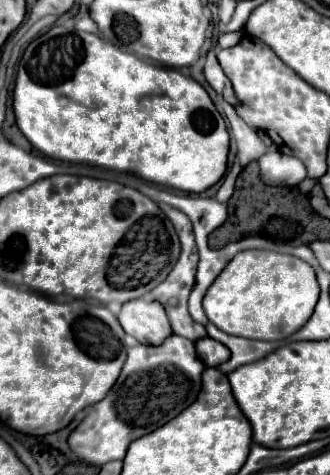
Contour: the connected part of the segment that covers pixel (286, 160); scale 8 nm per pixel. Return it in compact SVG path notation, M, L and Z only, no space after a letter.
M270 151L258 159L260 177L270 185L298 185L306 179L306 167L298 157Z

